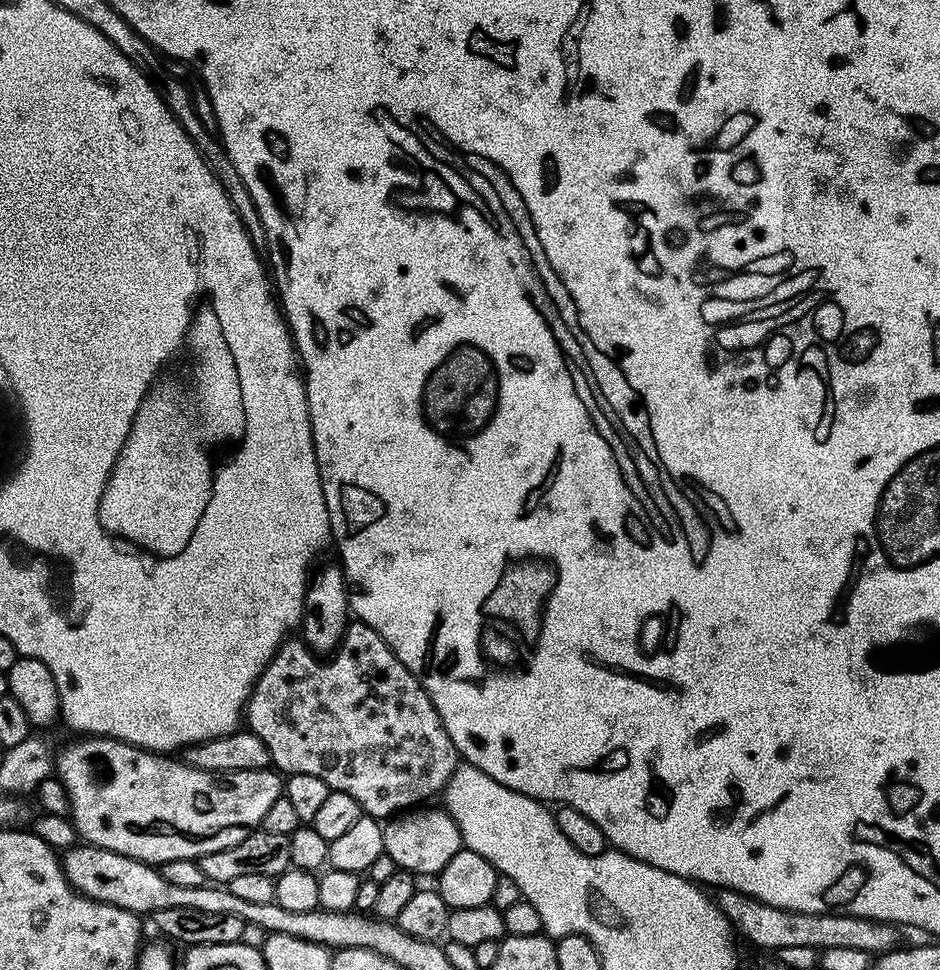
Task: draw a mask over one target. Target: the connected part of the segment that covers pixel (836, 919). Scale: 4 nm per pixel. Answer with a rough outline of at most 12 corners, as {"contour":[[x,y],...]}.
{"contour":[[719,889],[716,904],[754,945],[881,954],[893,925],[794,912]]}

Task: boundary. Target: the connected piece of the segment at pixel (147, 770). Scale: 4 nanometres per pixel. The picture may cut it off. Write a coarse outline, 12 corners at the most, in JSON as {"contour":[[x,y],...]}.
{"contour":[[104,744],[66,798],[79,839],[153,866],[227,850],[279,771]]}

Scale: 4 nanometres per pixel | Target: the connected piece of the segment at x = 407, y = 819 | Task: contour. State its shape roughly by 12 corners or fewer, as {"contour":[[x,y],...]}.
{"contour":[[443,807],[399,813],[384,856],[417,877],[439,874],[462,849]]}

